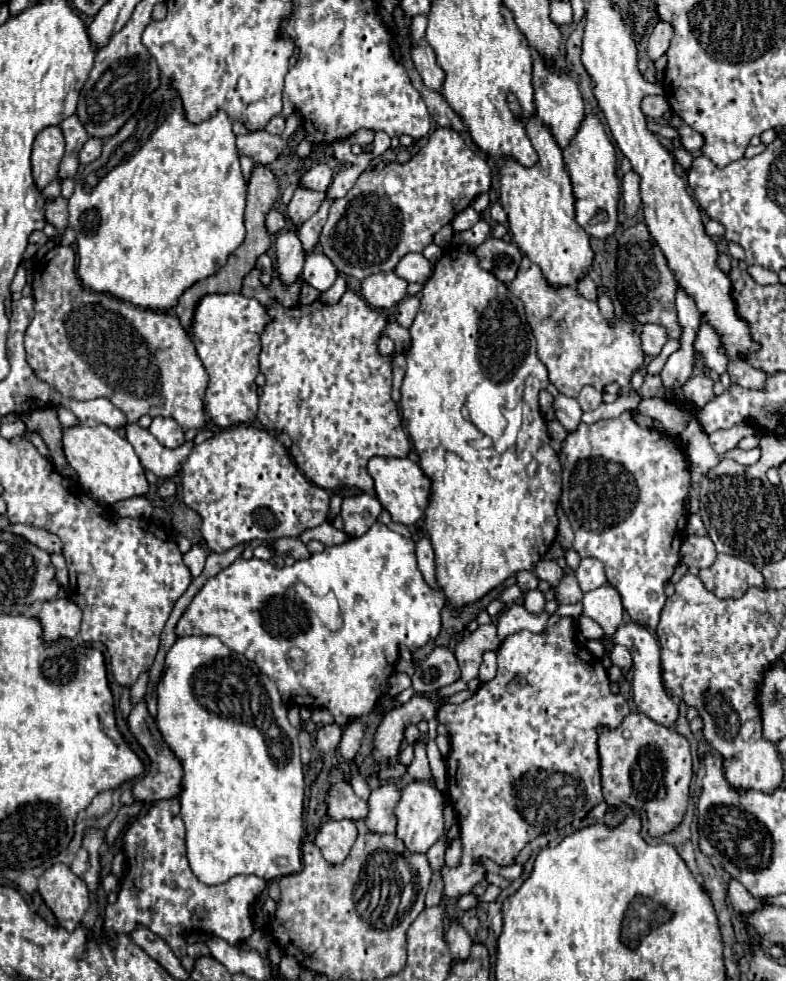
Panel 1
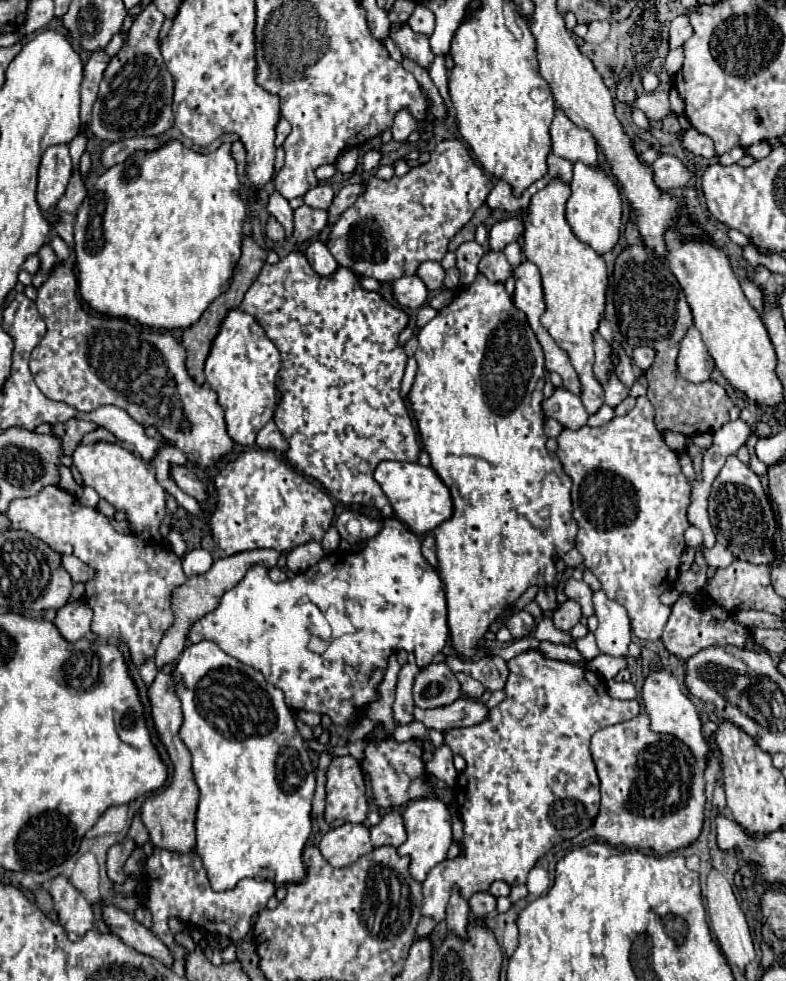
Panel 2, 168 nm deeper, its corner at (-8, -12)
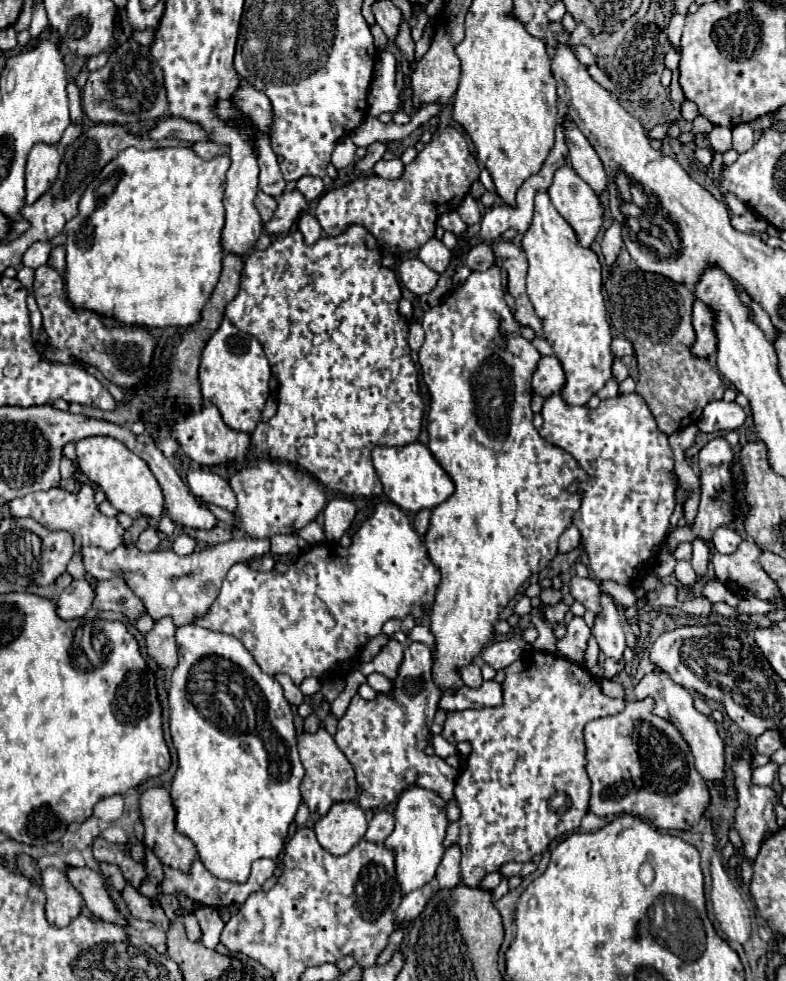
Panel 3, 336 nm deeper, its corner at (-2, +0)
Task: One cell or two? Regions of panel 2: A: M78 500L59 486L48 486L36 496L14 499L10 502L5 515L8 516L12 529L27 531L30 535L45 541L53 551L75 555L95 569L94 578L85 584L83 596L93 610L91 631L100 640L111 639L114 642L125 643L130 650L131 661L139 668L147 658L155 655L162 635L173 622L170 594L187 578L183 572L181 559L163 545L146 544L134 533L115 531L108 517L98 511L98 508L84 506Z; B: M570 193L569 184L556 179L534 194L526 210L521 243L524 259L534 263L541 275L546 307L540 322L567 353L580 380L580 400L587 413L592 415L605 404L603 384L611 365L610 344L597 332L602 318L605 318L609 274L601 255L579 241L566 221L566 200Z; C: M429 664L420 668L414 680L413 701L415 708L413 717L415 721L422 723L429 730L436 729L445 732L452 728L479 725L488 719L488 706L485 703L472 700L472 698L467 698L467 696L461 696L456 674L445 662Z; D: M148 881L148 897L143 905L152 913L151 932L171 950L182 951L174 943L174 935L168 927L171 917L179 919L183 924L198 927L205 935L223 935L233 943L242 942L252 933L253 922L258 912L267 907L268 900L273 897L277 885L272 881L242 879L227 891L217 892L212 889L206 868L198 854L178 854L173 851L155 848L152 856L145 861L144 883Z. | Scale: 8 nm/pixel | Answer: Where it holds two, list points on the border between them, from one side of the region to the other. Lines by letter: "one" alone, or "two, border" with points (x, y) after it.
A: one
B: two, border (596, 331), (593, 335), (594, 361), (592, 370), (593, 375), (602, 384)
C: two, border (461, 696), (441, 707), (415, 707)
D: one

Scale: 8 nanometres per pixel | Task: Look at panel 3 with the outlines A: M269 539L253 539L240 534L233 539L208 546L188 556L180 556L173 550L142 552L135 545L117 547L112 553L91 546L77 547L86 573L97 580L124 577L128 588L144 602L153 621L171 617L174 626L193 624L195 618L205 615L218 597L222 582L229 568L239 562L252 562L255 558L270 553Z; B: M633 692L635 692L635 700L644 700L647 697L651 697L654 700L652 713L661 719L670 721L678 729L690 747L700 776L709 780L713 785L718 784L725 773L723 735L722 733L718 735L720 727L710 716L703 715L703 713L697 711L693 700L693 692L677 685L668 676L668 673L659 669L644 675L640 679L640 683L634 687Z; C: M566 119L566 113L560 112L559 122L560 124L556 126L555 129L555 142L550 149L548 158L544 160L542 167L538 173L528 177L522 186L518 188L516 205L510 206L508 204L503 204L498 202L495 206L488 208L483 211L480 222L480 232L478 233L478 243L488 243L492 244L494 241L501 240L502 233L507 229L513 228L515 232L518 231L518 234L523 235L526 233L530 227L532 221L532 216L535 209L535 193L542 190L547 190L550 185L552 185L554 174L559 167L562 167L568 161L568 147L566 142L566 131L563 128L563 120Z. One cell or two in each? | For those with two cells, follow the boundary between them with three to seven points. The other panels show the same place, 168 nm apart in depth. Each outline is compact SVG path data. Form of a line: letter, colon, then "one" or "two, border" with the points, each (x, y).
A: one
B: one
C: one

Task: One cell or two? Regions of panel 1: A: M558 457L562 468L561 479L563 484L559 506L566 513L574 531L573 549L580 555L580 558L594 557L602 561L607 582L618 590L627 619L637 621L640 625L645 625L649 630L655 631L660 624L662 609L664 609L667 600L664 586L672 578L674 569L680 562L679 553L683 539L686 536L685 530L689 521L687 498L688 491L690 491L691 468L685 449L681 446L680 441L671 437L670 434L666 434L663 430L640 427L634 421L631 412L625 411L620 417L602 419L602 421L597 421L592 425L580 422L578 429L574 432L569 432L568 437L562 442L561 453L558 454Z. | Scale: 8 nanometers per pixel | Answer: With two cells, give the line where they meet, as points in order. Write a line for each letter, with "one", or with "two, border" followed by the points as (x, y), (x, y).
A: one

